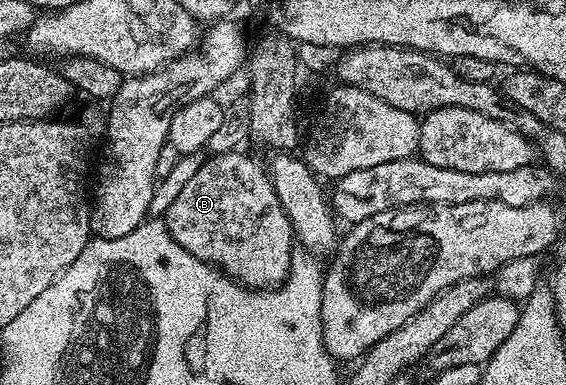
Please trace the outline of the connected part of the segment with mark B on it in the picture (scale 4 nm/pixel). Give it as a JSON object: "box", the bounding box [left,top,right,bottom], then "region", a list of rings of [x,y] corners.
{"box":[162,153,293,290],"region":[[[242,153],[205,157],[162,220],[190,256],[210,263],[249,290],[270,290],[281,285],[292,268],[293,228],[265,167]]]}

